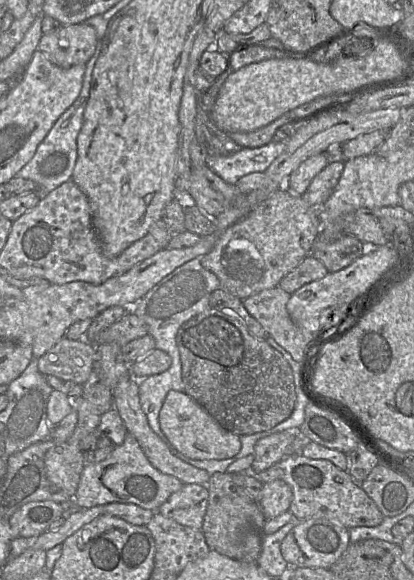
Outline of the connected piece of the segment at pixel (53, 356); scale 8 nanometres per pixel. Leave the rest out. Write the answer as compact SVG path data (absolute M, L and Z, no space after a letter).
M61 339L49 351L38 358L38 368L45 376L52 375L57 378L84 385L94 370L96 361L96 346L85 339Z

